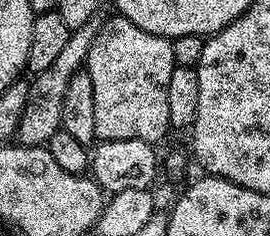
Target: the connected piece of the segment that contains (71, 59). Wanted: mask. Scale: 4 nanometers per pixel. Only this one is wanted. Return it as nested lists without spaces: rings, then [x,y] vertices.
[[[95,17],[92,21],[88,21],[88,25],[71,31],[68,45],[64,45],[63,51],[56,56],[56,61],[52,61],[52,65],[48,69],[39,71],[33,76],[28,105],[24,109],[24,117],[20,117],[20,125],[16,136],[17,142],[21,146],[41,147],[49,144],[53,135],[62,130],[64,97],[68,93],[68,81],[72,81],[72,77],[77,71],[83,70],[88,51],[92,49],[92,43],[96,41],[102,24],[103,20]]]

